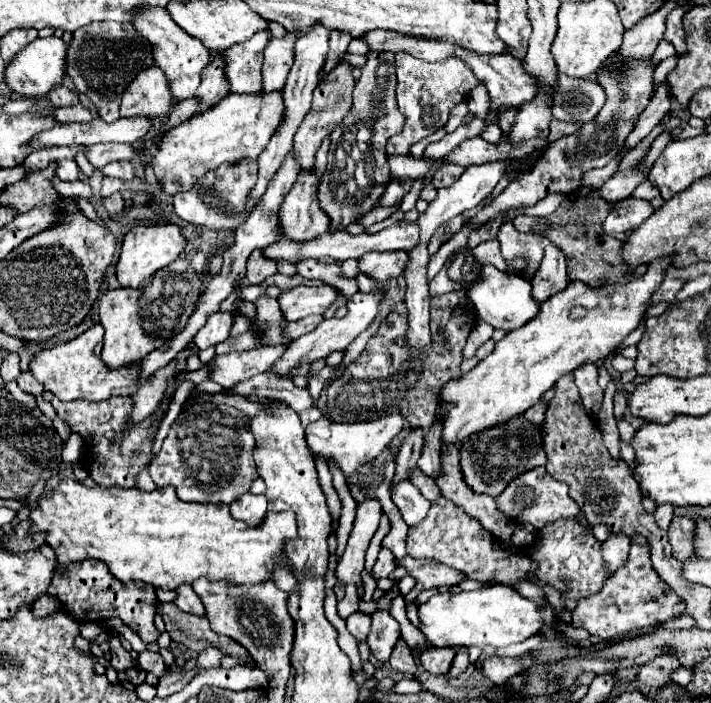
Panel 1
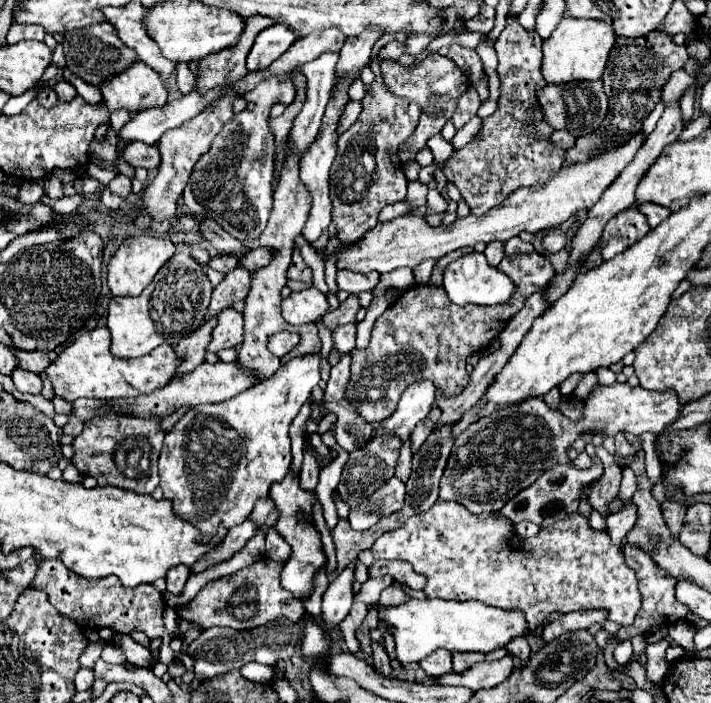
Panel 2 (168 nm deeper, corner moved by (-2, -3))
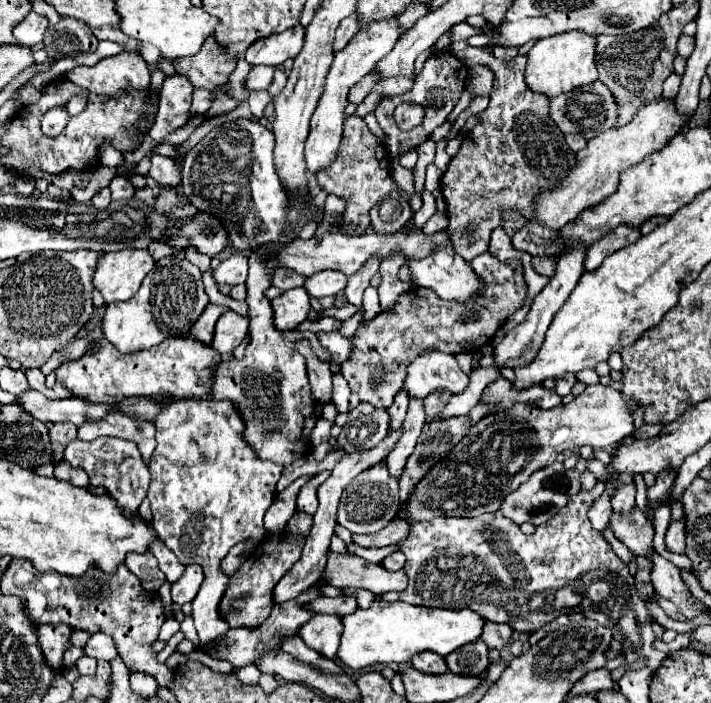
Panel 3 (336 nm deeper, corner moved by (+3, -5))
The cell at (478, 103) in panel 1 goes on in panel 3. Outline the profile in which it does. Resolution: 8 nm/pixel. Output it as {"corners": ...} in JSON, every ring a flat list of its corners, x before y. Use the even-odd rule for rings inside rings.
{"corners":[[474,65,474,67,470,67,470,71,468,71,466,89,468,89,474,97,478,97,478,95,488,97,490,91,492,91,492,77,494,77,494,75,490,73,490,69,486,69,486,67,482,67,482,65]]}

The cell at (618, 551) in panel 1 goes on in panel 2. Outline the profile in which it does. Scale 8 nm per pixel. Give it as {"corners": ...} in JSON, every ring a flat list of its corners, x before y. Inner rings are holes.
{"corners":[[631,501,625,503,617,513,607,515,605,521,607,521,607,527,609,527,611,541,617,547,621,547,623,541,625,541,625,537,627,537,627,533,631,531,631,527,637,521,637,507,635,507,635,503,631,503]]}

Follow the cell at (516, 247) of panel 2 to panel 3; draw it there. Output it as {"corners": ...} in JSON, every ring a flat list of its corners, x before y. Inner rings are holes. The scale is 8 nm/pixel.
{"corners":[[532,257,532,269,546,277,554,273,554,265,556,265,556,257]]}

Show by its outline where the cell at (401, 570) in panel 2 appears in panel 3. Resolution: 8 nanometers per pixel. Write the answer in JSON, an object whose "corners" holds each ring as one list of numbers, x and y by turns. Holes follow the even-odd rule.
{"corners":[[332,551,326,563,326,573,322,577,326,577,326,581,334,587,368,589,374,595,404,591,408,585,408,577,402,569,386,571,382,563,370,563,358,555,340,555]]}

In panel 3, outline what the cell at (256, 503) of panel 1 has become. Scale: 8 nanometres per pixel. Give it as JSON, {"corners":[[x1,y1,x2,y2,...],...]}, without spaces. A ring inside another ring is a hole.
{"corners":[[188,565,186,571,182,573,182,577,172,583,172,601,176,605,184,605,188,601,192,601,200,589,204,581,204,569,200,565]]}

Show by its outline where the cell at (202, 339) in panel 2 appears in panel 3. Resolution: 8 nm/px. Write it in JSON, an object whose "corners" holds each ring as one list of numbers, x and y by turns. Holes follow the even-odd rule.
{"corners":[[210,303,210,305,204,309,202,317,192,325,190,335,192,335,194,339,202,341,204,345,210,345,210,343,212,343,212,337,214,337,214,325,216,325,218,317,220,317,222,313,226,313,226,311,228,311,228,307,212,305,212,303]]}

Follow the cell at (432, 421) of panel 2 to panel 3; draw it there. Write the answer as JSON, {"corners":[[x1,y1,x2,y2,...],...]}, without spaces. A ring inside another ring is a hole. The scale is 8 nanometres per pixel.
{"corners":[[434,391,434,393,430,393,430,397,426,397,426,401,424,401,426,421,434,421,442,413,442,409,446,407,448,399,450,399,450,393,446,393,446,391]]}

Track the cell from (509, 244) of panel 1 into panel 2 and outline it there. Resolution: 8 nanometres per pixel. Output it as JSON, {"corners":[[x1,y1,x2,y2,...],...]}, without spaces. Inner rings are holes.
{"corners":[[537,251,529,255,505,257,499,267,515,283,515,295,511,303,503,307,479,307,479,305,455,305,447,301,443,287,433,285,413,285,407,289,381,317,377,317,371,339,365,349,353,349,351,383,347,385,347,399,359,409,359,415,369,423,381,423,387,419,407,385,419,379,431,379,447,397,455,397,469,383,465,371,465,359,471,353,481,353,489,343,501,335,509,319,523,307,525,299,543,287,555,275,553,265,547,257]]}

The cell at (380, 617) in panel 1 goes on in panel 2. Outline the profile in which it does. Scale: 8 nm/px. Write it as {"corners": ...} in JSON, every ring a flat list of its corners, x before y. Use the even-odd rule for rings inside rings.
{"corners":[[373,643,373,669,381,675,381,677,395,677,389,665,389,655,385,653,385,649,379,643]]}

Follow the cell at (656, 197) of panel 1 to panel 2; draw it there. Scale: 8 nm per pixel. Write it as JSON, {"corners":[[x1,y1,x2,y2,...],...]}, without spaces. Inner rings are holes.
{"corners":[[647,203,647,205,641,205,641,207,637,207,645,217,647,217,647,221,649,221,649,225,651,225,651,229,653,227,657,227,663,219,667,219,669,217,669,209,665,209,665,207,661,207,661,205,651,205,651,203]]}

